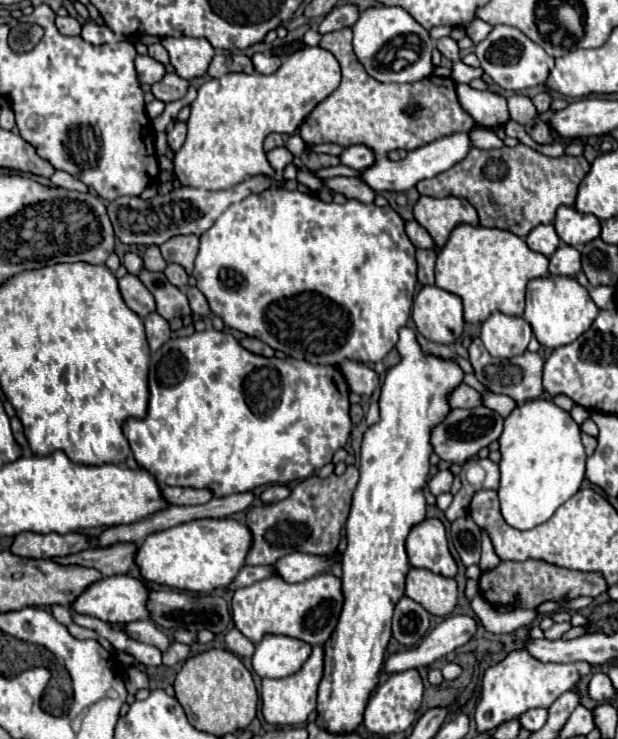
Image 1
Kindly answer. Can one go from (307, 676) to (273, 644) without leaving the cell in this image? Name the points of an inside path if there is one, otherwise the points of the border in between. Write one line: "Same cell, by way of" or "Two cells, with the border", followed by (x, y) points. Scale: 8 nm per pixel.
Two cells, with the border (262, 678), (284, 678), (297, 673), (310, 658), (313, 646)

